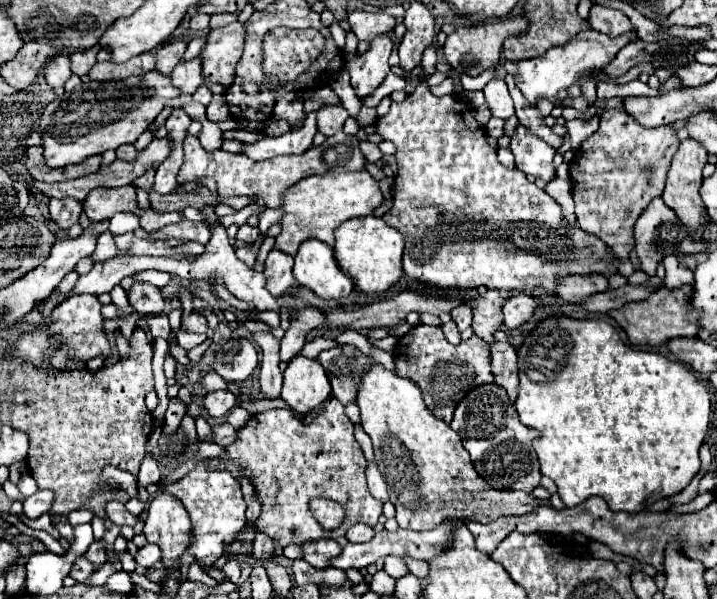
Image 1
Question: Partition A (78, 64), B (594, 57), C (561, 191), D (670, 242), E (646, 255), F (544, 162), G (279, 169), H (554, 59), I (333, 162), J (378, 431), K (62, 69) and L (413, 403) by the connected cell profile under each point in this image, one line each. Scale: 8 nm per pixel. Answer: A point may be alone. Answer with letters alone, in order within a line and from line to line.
A
B H
C
D E
F
G I
J L
K

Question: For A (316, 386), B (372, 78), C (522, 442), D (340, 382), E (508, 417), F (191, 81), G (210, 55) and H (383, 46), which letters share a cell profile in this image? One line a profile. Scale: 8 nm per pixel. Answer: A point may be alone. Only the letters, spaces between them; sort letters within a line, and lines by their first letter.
A
B H
C E
D
F
G

